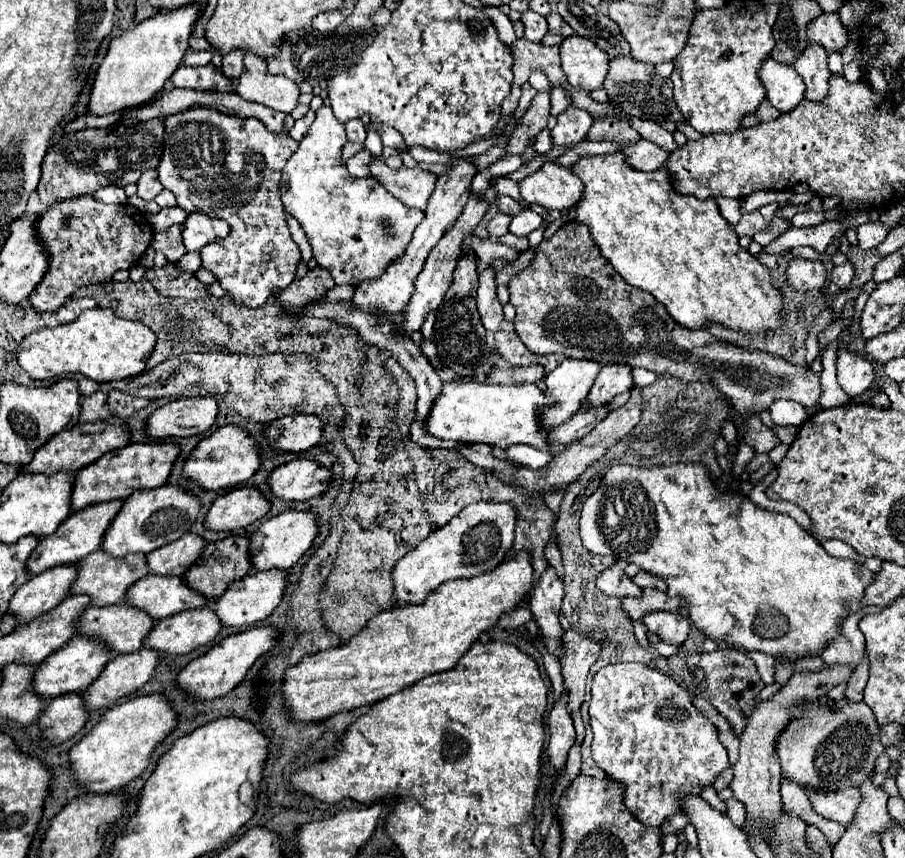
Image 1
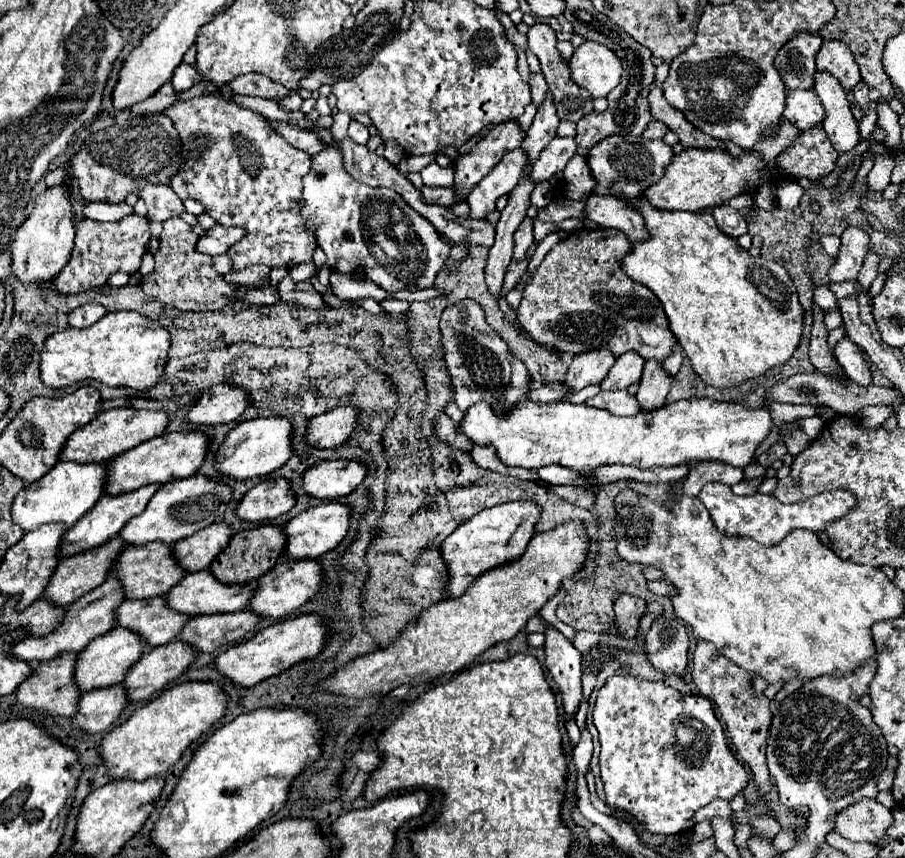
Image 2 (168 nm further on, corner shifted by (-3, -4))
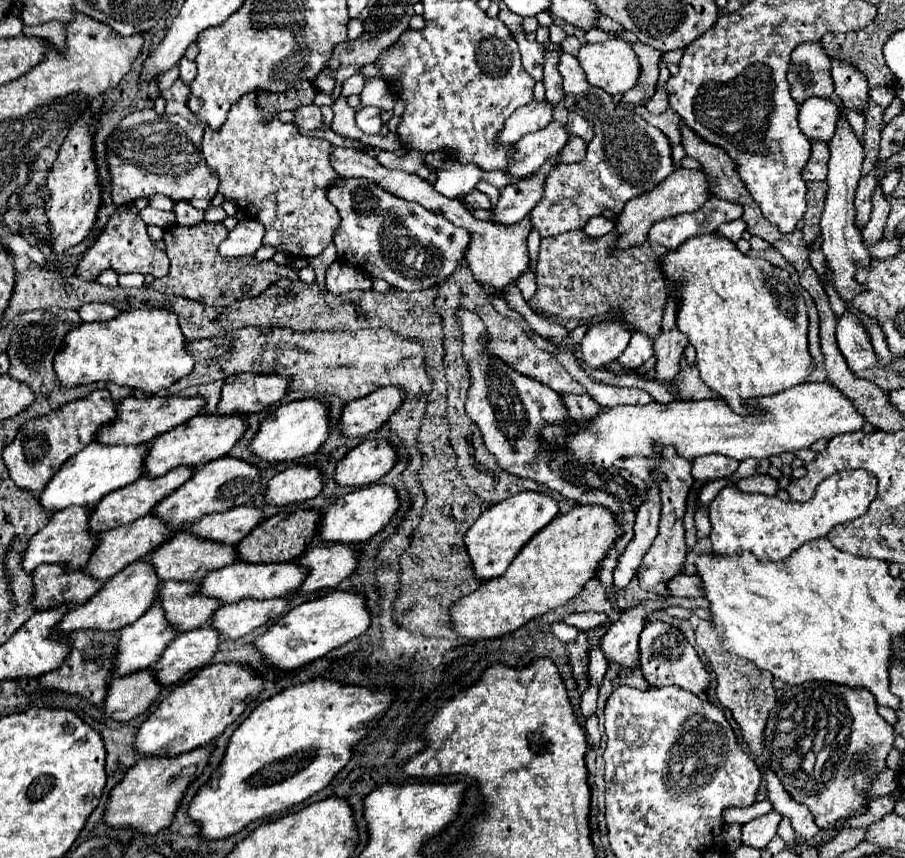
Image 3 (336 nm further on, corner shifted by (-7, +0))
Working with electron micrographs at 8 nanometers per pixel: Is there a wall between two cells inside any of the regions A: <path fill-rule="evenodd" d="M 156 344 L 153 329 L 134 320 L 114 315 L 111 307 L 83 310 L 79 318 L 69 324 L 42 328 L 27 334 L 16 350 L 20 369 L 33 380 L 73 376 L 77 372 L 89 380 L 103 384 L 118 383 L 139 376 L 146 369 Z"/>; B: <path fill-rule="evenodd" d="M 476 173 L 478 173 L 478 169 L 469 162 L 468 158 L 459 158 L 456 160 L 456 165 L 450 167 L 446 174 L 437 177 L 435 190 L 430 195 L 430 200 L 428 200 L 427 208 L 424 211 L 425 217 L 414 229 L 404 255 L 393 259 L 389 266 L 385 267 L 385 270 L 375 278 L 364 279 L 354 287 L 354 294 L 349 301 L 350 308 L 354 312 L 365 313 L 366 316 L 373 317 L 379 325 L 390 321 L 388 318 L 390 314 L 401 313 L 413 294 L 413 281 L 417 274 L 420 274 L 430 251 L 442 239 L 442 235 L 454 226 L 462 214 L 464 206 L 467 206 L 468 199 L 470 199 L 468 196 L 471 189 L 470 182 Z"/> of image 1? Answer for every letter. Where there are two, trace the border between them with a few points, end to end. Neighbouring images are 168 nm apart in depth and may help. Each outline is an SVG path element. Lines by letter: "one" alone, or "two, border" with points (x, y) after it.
A: one
B: one

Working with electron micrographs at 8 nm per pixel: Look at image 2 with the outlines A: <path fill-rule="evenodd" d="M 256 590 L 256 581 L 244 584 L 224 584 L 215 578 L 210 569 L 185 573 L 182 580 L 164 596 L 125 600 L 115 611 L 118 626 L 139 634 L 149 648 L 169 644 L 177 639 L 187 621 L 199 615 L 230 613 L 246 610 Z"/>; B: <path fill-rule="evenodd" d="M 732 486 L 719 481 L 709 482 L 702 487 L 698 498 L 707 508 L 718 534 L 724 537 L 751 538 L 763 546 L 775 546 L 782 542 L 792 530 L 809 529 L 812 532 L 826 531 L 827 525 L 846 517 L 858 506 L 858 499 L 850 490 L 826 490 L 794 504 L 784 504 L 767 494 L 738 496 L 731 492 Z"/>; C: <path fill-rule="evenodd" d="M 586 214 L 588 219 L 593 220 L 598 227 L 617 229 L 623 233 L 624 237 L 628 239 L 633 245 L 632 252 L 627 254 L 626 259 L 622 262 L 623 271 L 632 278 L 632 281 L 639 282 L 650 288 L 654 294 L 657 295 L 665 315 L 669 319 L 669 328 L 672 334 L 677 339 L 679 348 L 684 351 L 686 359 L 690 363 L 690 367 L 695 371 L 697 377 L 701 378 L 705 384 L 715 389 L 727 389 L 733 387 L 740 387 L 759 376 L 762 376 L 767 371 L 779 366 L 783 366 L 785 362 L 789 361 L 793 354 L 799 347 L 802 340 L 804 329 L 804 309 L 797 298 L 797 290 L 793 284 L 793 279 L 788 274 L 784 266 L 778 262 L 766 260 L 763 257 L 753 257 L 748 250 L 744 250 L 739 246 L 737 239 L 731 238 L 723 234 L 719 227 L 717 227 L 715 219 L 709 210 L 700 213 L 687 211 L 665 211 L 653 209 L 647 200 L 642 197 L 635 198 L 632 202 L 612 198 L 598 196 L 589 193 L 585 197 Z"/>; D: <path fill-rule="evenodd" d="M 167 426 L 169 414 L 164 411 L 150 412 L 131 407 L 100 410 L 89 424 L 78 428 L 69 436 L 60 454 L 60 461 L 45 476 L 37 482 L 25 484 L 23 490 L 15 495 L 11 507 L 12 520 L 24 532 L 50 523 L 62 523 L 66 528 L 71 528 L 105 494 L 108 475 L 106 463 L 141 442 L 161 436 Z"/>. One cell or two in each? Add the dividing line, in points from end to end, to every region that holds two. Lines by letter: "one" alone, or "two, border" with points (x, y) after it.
A: two, border (164, 596), (164, 600), (171, 607), (178, 612), (188, 613), (191, 617)
B: one
C: two, border (631, 202), (642, 215), (647, 231), (647, 238), (645, 240), (632, 243)
D: two, border (60, 461), (73, 460), (81, 463), (96, 461), (105, 464)

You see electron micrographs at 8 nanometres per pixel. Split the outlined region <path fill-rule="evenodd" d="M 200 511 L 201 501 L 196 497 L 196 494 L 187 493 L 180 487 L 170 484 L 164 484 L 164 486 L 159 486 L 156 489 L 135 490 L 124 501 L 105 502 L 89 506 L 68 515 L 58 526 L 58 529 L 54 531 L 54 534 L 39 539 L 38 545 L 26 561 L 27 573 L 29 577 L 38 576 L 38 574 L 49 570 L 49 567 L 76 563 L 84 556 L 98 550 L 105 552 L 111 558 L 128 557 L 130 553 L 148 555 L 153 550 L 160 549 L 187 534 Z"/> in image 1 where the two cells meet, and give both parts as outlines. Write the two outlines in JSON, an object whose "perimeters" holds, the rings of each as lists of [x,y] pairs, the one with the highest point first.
{"perimeters":[[[[174,485],[135,490],[123,501],[118,514],[104,531],[99,550],[111,558],[128,557],[130,553],[148,555],[187,534],[200,511],[201,501],[196,494]]],[[[113,501],[95,504],[68,515],[58,526],[58,529],[54,531],[54,534],[39,539],[38,545],[30,553],[30,557],[26,561],[26,570],[29,577],[38,576],[38,574],[49,570],[49,567],[76,563],[84,556],[98,551],[102,545],[104,531],[108,529],[113,518],[118,514],[122,503],[123,501]]]]}

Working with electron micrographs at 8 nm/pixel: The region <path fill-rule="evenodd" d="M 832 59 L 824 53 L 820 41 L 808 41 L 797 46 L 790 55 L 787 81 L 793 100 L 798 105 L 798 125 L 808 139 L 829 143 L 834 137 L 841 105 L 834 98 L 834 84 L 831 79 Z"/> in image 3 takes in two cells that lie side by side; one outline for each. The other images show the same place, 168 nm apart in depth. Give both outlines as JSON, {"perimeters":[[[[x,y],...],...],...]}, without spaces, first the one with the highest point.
{"perimeters":[[[[820,41],[805,42],[791,53],[787,81],[797,105],[810,97],[834,98],[831,62]]],[[[807,98],[798,105],[799,129],[808,139],[829,143],[838,125],[840,107],[835,98]]]]}

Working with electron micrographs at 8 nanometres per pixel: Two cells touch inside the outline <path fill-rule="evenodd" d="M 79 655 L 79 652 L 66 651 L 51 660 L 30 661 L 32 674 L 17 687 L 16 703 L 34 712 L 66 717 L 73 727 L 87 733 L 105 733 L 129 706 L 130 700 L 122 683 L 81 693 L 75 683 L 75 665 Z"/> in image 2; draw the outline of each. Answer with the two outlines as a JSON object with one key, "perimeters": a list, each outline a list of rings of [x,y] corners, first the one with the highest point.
{"perimeters":[[[[66,651],[51,660],[30,661],[32,674],[17,687],[16,703],[27,707],[27,709],[32,709],[34,712],[43,712],[43,714],[54,717],[70,719],[77,715],[79,699],[82,696],[75,683],[75,665],[79,655],[79,652]]],[[[122,683],[96,688],[82,693],[79,711],[70,720],[76,729],[87,733],[105,733],[129,704],[130,700]]]]}

